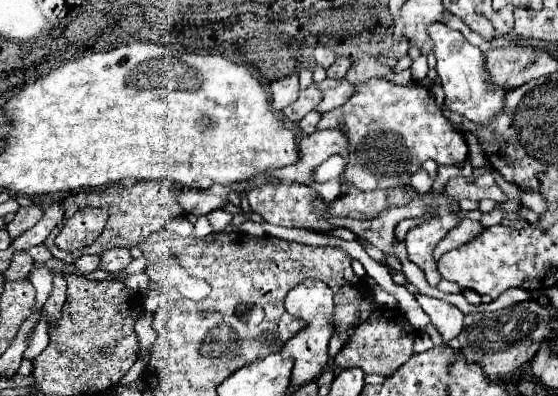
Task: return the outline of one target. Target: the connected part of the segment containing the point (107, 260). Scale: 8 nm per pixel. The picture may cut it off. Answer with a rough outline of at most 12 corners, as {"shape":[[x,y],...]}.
{"shape":[[128,249],[104,251],[100,269],[124,271],[132,263]]}

